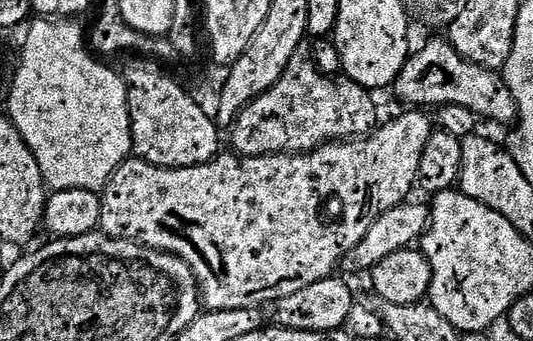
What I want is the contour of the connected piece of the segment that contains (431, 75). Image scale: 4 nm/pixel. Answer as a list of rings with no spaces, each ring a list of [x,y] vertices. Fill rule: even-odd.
[[[448,38],[446,39],[429,39],[425,44],[422,45],[421,48],[414,50],[407,62],[403,65],[403,69],[399,73],[396,81],[394,81],[393,86],[391,88],[392,94],[395,93],[399,98],[402,99],[403,102],[409,103],[405,105],[412,105],[417,109],[430,109],[429,107],[441,107],[444,103],[454,103],[457,107],[466,107],[467,110],[473,111],[473,115],[480,117],[484,111],[493,111],[493,107],[501,107],[501,99],[509,99],[512,97],[511,89],[507,84],[505,84],[504,78],[496,71],[490,71],[487,67],[481,67],[477,63],[472,63],[470,59],[464,59],[458,51],[453,47],[452,42]]]

